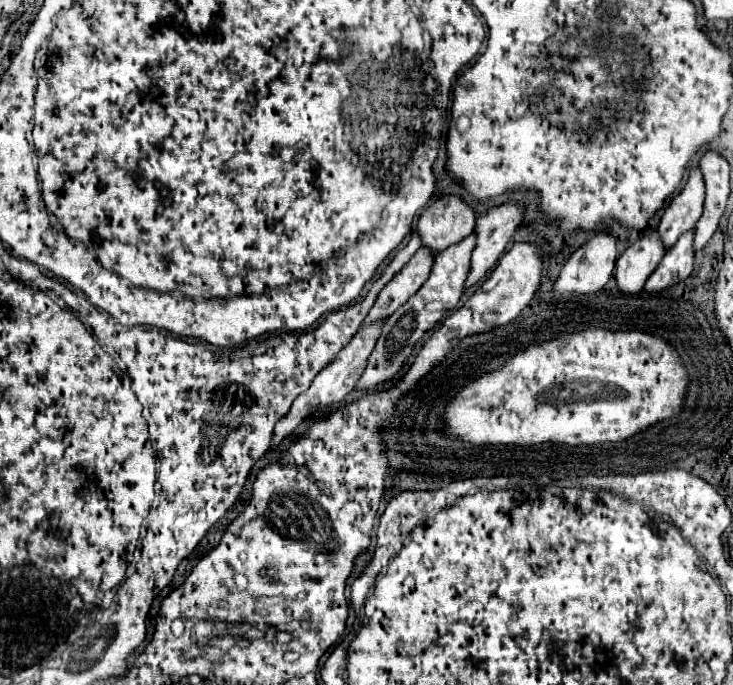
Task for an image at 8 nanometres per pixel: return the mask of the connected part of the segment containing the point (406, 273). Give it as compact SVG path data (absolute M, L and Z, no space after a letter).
M418 249L418 253L408 261L408 265L394 275L394 279L380 291L374 307L370 309L368 321L382 321L390 317L400 305L404 305L428 279L434 265L434 253L430 249Z

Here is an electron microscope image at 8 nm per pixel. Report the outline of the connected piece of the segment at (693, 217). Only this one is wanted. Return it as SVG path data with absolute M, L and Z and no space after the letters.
M692 167L684 189L670 199L658 225L658 233L666 249L670 249L682 233L690 231L698 223L702 207L704 207L702 171L700 167Z

